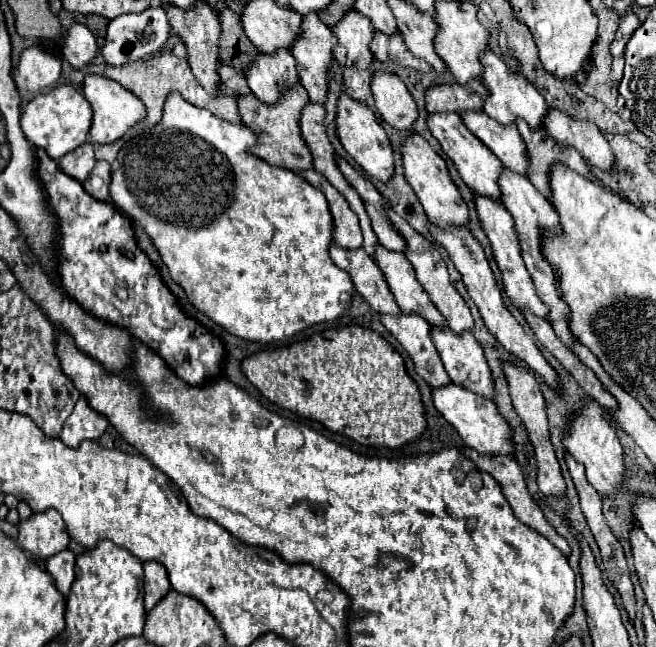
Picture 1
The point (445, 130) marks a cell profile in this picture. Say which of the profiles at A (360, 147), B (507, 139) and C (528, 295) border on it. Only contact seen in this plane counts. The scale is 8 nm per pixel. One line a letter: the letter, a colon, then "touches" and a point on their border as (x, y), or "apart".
A: apart
B: touches (480, 140)
C: touches (486, 195)

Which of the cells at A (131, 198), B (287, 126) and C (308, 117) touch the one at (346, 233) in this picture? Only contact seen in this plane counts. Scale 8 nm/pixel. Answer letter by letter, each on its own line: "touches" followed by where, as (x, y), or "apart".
A: touches (325, 198)
B: touches (304, 169)
C: touches (345, 198)

